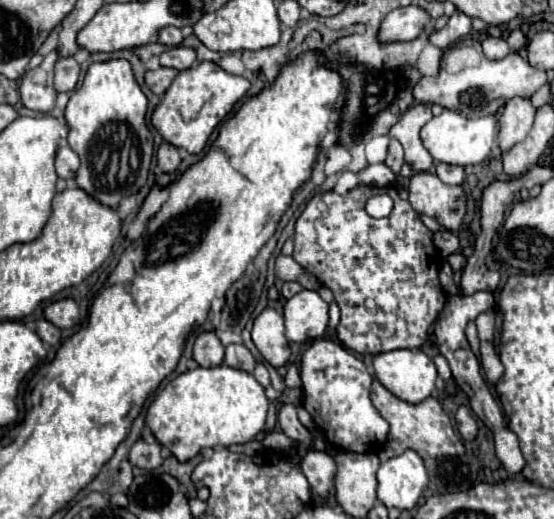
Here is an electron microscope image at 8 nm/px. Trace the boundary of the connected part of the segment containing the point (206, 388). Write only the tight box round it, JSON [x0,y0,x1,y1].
[146,367,270,461]

